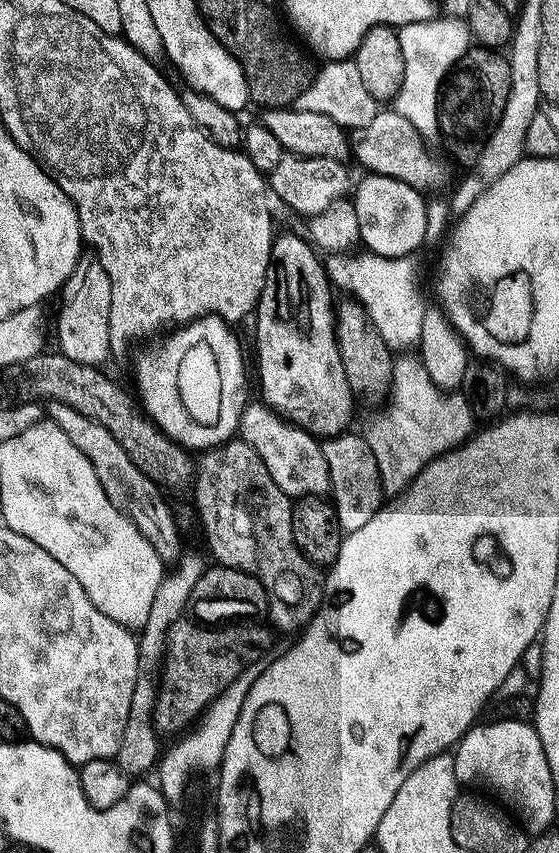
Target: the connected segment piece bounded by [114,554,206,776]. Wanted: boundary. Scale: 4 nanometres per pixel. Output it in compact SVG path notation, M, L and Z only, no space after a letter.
M181 555L171 565L170 574L165 574L158 590L154 594L154 603L150 606L150 614L146 618L143 628L139 629L138 641L140 652L140 668L137 684L134 686L133 698L130 700L128 718L120 748L114 757L114 762L127 776L144 773L151 765L157 763L160 756L158 750L158 730L152 721L152 714L156 703L158 680L152 675L157 675L162 664L162 649L168 639L174 621L181 619L189 611L194 582L202 578L206 561L200 556Z

